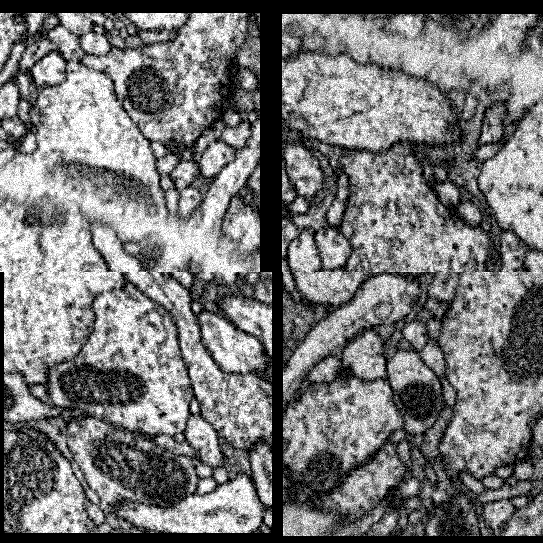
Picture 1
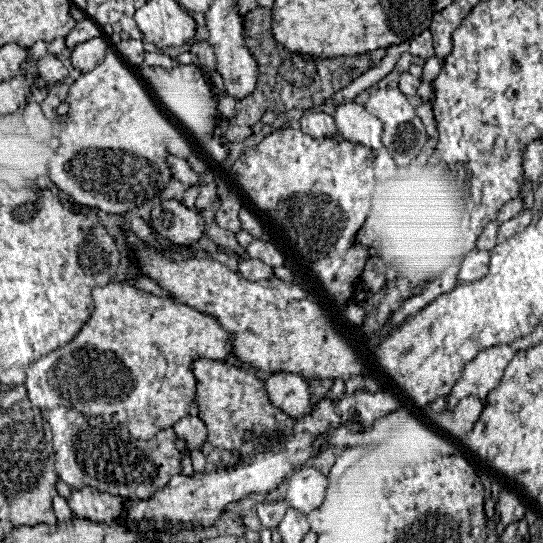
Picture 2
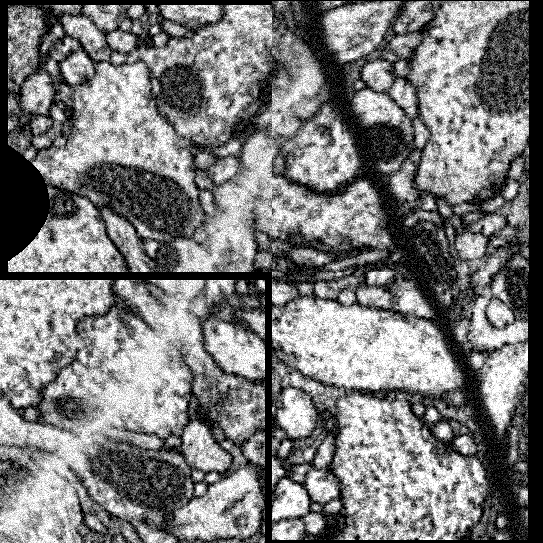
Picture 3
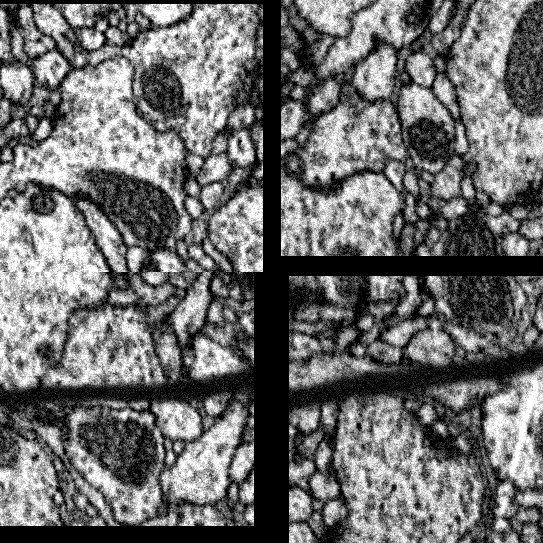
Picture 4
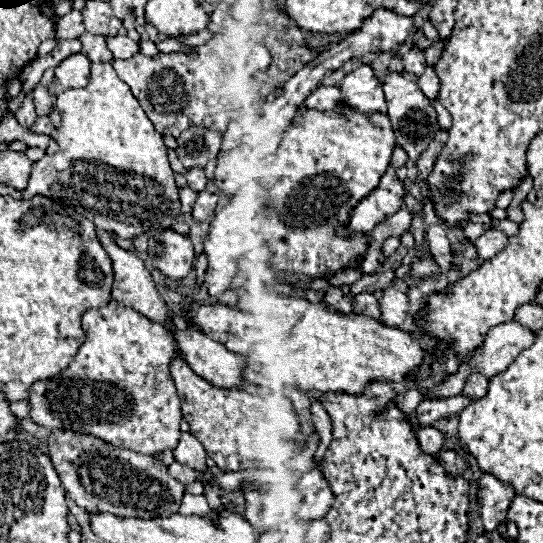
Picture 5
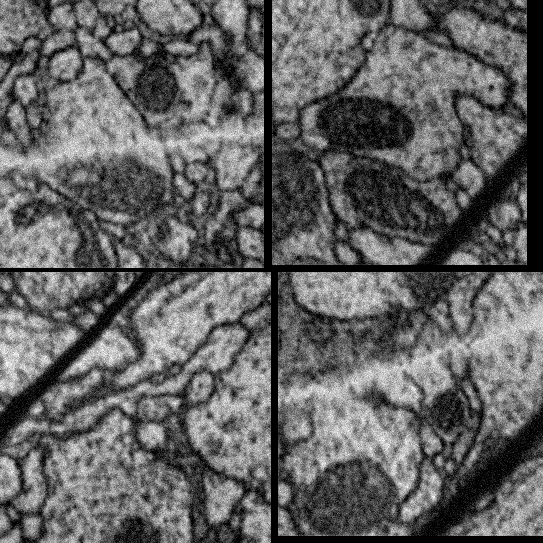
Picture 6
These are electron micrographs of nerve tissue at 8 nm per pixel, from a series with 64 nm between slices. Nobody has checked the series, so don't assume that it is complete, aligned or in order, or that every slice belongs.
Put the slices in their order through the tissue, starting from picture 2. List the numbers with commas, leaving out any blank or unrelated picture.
2, 6, 5, 1, 3, 4

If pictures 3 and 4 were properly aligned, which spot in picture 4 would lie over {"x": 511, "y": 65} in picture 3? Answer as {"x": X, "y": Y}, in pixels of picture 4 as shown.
{"x": 540, "y": 65}

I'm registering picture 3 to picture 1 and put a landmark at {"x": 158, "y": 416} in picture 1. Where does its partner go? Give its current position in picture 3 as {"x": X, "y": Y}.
{"x": 152, "y": 419}

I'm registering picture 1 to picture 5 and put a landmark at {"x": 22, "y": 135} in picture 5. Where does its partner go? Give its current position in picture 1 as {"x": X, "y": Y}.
{"x": 2, "y": 136}

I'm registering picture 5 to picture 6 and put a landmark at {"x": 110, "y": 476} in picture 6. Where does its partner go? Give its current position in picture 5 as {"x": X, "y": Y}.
{"x": 392, "y": 484}

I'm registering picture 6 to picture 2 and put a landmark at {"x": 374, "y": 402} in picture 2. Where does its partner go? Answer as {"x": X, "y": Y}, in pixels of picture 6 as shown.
{"x": 72, "y": 401}

